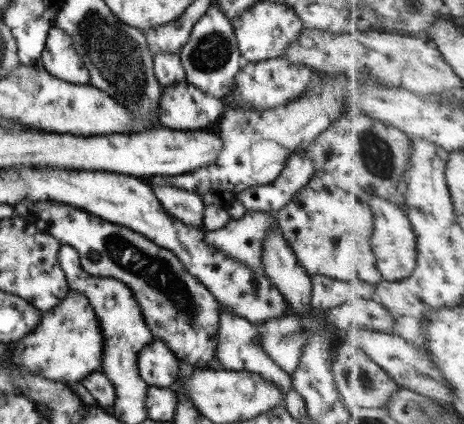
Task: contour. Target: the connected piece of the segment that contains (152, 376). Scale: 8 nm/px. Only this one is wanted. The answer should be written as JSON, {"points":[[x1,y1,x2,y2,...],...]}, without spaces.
{"points":[[155,339,138,354,140,376,149,386,173,387,178,379,179,358,166,346]]}

